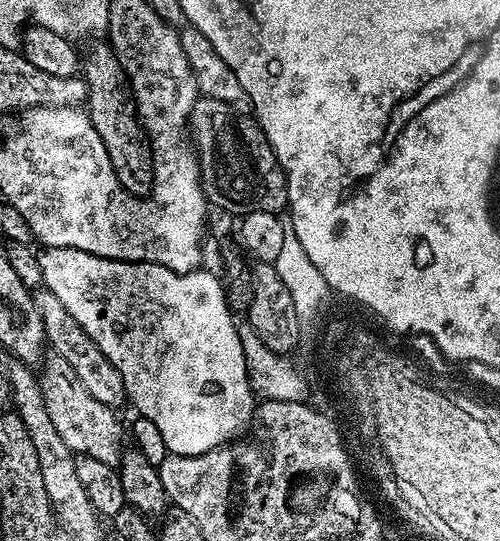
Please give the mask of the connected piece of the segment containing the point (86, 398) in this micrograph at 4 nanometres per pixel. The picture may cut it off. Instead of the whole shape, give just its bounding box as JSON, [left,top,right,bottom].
[39,356,127,466]

